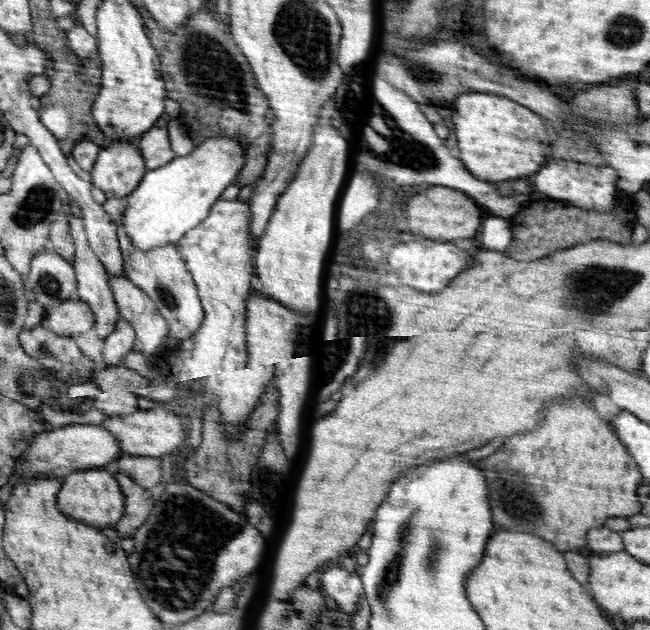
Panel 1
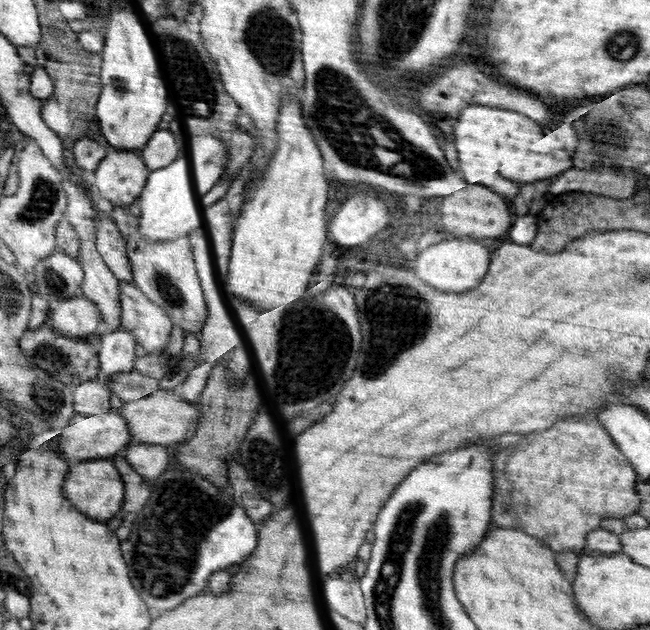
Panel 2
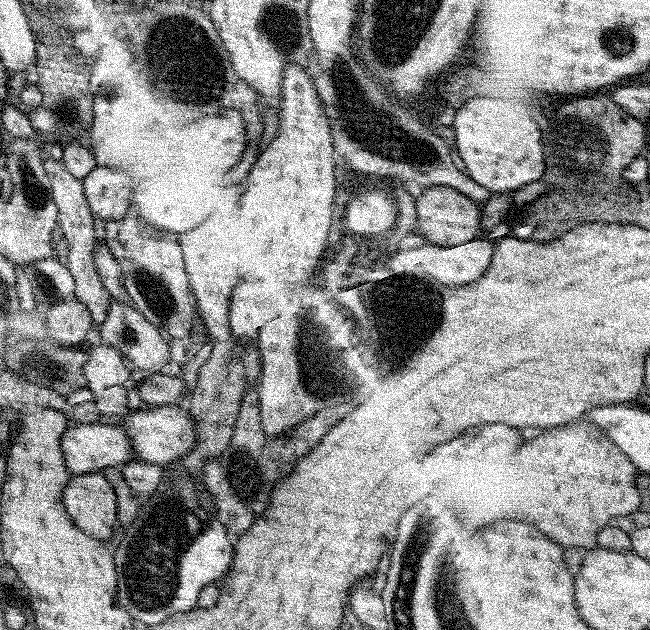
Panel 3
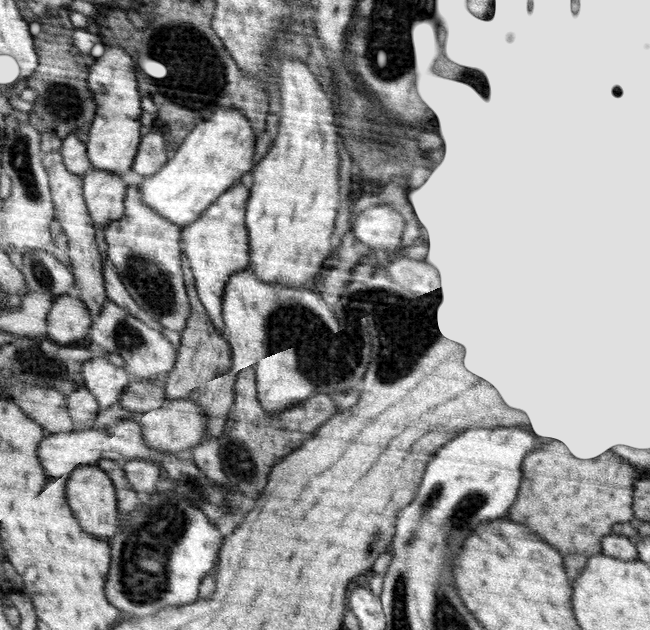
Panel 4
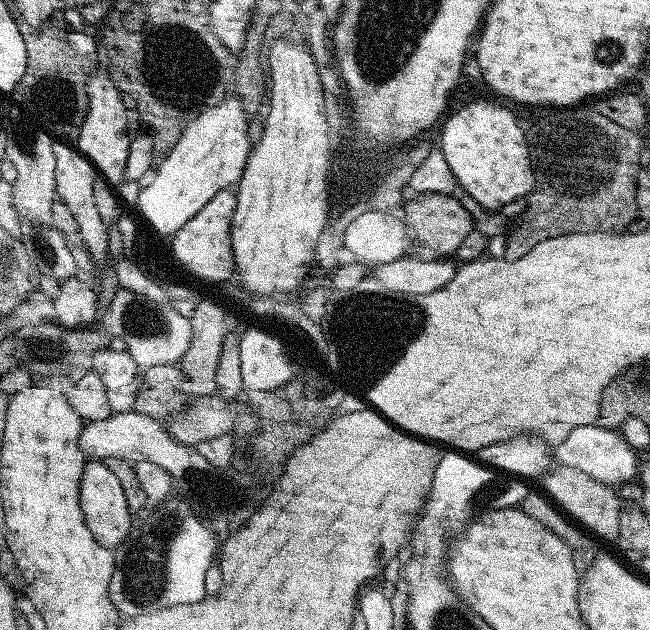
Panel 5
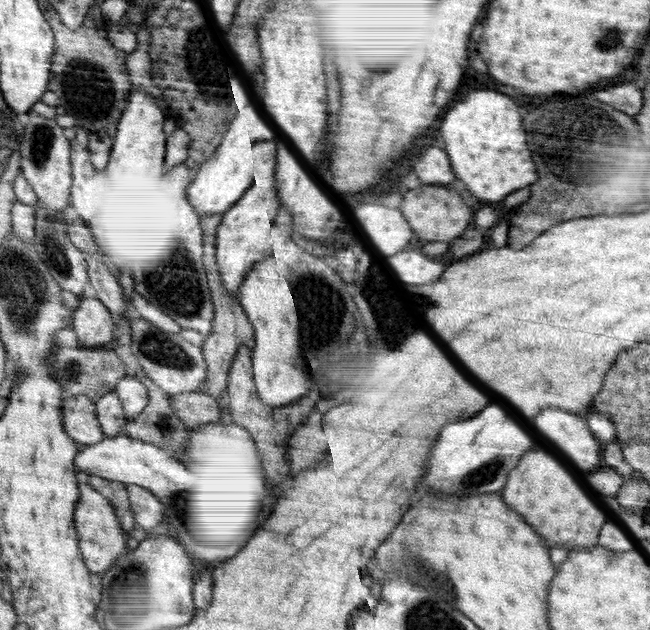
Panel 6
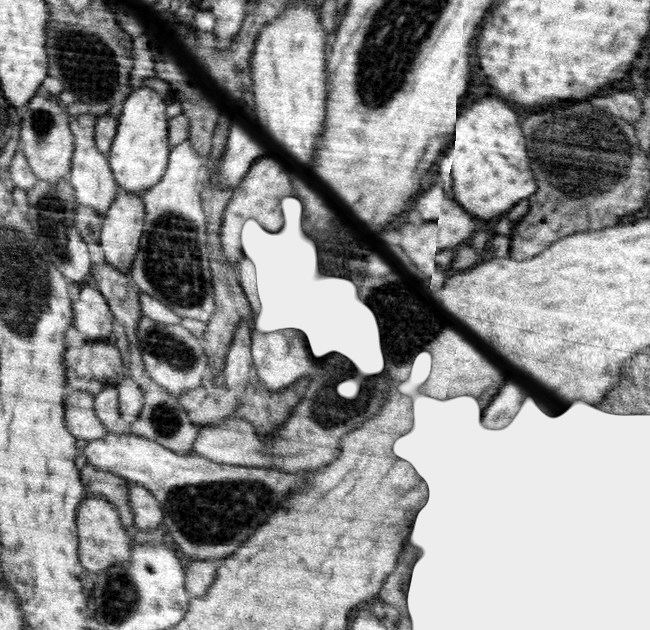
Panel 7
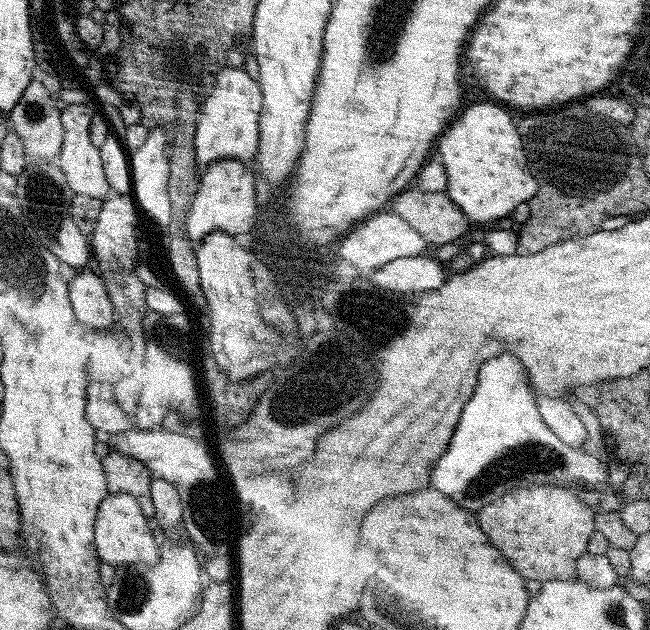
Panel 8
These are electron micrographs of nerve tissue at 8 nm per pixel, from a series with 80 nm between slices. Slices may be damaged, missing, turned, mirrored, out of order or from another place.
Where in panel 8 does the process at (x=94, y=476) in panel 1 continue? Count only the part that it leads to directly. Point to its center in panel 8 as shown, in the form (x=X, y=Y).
(x=124, y=537)

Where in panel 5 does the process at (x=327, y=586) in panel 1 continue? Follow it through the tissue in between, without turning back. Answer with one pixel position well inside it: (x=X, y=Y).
(x=377, y=610)

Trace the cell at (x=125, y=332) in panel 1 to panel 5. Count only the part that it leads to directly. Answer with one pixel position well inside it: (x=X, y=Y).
(x=118, y=371)

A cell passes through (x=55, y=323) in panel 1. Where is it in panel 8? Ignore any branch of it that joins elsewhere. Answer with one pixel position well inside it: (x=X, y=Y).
(x=88, y=296)

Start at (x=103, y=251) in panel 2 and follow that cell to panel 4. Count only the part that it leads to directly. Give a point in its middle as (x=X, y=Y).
(x=116, y=293)

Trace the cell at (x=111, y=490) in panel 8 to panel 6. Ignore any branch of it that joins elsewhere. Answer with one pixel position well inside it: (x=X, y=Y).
(x=117, y=492)

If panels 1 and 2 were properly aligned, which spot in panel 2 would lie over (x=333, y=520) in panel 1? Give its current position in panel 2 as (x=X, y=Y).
(x=335, y=525)

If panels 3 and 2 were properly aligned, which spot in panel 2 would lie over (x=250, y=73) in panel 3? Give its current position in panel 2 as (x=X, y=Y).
(x=240, y=86)

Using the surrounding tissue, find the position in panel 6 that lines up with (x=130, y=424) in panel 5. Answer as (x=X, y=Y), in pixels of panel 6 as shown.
(x=118, y=446)

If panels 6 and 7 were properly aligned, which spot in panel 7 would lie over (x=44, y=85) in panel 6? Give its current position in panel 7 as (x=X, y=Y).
(x=48, y=70)

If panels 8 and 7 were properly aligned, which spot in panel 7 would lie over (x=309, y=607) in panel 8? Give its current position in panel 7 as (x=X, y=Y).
(x=328, y=601)

